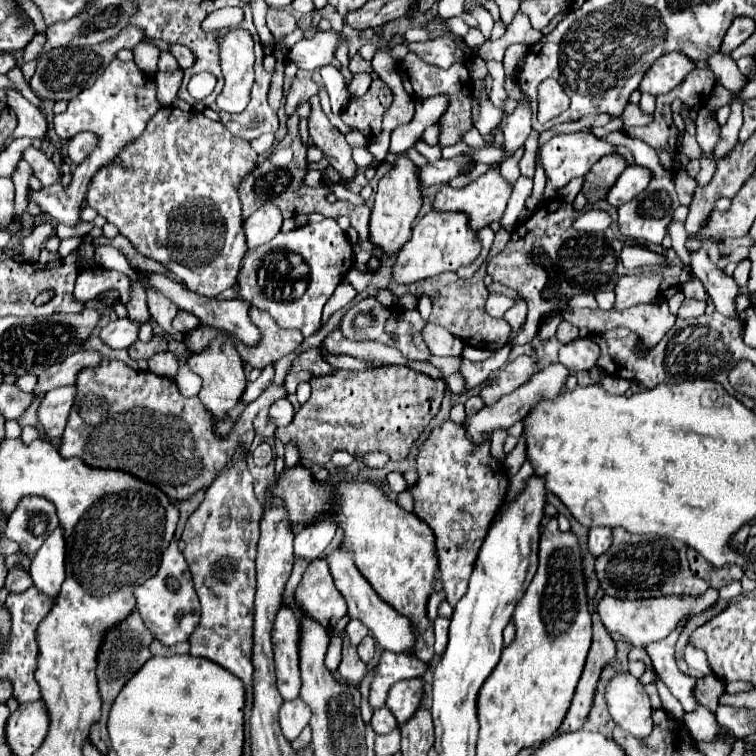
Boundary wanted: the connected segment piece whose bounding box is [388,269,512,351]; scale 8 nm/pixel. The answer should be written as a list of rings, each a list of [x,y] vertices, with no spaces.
[[[480,269],[474,279],[460,279],[456,273],[440,273],[440,275],[434,275],[434,277],[426,277],[426,279],[420,279],[416,283],[410,283],[410,285],[404,285],[404,283],[396,283],[394,279],[390,279],[388,283],[388,289],[394,293],[394,295],[404,295],[404,293],[416,293],[416,295],[422,295],[426,293],[428,297],[436,295],[432,299],[432,317],[430,317],[430,323],[436,323],[440,327],[446,327],[454,337],[462,337],[466,339],[468,345],[484,345],[484,349],[500,349],[508,343],[508,337],[512,333],[512,327],[504,321],[504,319],[494,319],[486,313],[484,305],[486,305],[486,299],[488,299],[488,291],[486,291],[486,285],[484,285],[484,269]]]

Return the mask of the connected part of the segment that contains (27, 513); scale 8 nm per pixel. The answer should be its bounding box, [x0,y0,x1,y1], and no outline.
[4,497,58,555]

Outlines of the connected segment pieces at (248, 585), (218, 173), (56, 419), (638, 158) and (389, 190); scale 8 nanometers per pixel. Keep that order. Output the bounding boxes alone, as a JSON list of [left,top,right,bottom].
[[182,453,264,691],[86,105,256,297],[38,385,76,437],[606,129,680,244],[370,157,422,259]]

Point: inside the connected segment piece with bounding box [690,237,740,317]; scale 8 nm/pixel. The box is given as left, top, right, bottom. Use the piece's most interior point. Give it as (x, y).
(722, 289)

